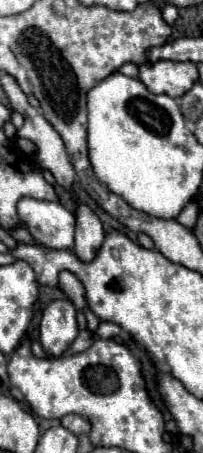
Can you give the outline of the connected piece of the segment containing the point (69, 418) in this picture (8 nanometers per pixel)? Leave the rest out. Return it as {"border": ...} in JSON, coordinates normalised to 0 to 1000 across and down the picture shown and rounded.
{"border":[[[325,916],[325,921],[296,925],[296,934],[315,943],[335,943],[335,951],[355,951],[365,960],[433,956],[433,947],[443,947],[443,934],[414,921],[394,921],[394,916]]]}

